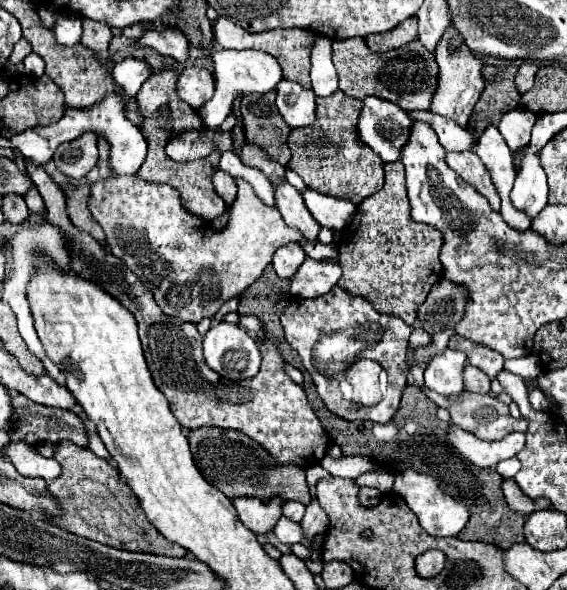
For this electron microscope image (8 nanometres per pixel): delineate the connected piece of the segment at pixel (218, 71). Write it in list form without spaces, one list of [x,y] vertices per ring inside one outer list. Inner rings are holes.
[[[217,50],[211,54],[213,58],[213,76],[215,76],[215,96],[205,102],[197,112],[201,116],[201,120],[205,122],[207,128],[215,130],[221,126],[221,122],[227,118],[227,114],[231,112],[231,104],[235,100],[237,94],[251,94],[251,92],[259,92],[265,94],[269,90],[273,90],[281,78],[283,78],[283,70],[277,62],[277,58],[273,58],[267,52],[259,52],[259,50]]]

